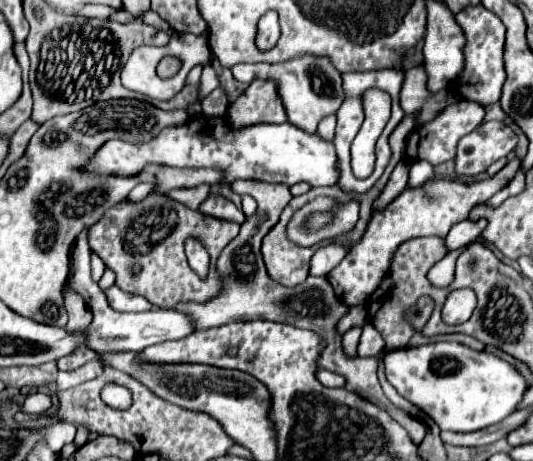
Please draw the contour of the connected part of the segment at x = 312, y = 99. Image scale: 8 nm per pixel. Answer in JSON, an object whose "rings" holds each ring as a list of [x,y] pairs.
{"rings":[[[306,55],[306,57],[294,57],[290,61],[272,65],[272,63],[260,63],[260,65],[236,65],[232,69],[234,77],[242,83],[252,83],[256,79],[264,81],[274,81],[276,91],[282,99],[284,111],[288,115],[288,121],[308,133],[316,131],[316,125],[322,117],[336,113],[344,93],[342,93],[342,75],[340,71],[332,65],[328,57],[316,57],[316,55]]]}

